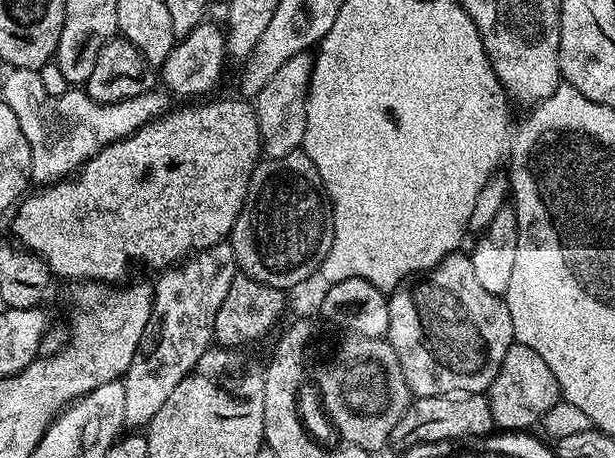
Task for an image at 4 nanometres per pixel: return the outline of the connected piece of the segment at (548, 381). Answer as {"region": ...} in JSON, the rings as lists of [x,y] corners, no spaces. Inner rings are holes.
{"region":[[[515,342],[508,348],[508,356],[504,356],[504,364],[500,364],[500,372],[491,384],[488,397],[495,427],[502,432],[526,432],[537,427],[543,416],[560,401],[560,391],[556,376],[552,376],[552,368],[544,364],[544,359],[532,348]]]}

